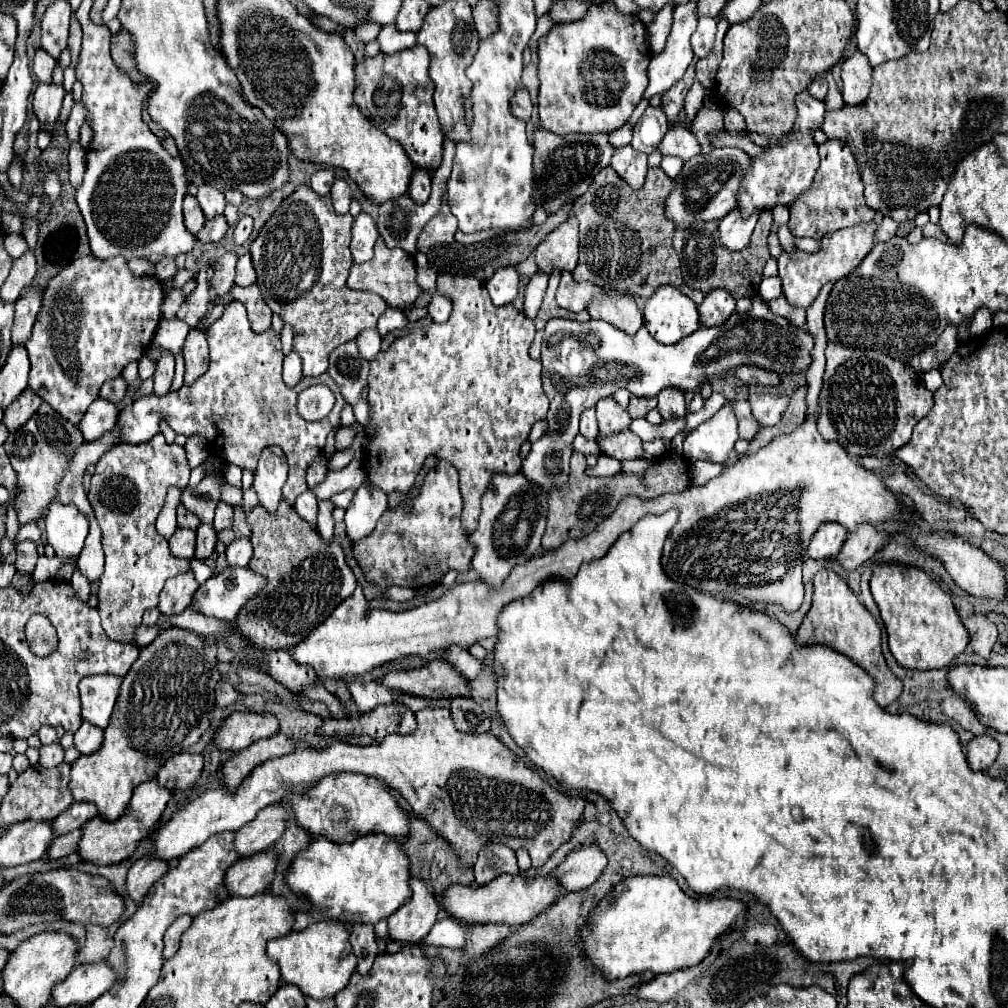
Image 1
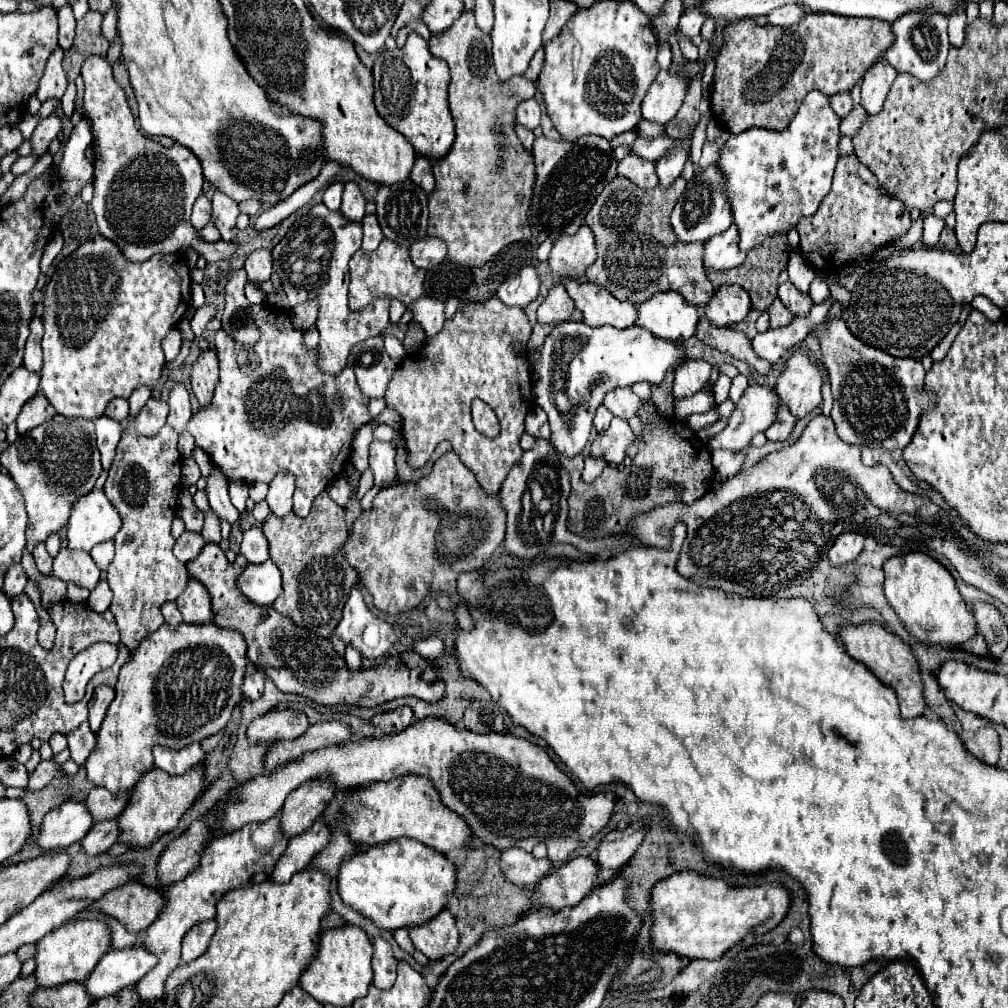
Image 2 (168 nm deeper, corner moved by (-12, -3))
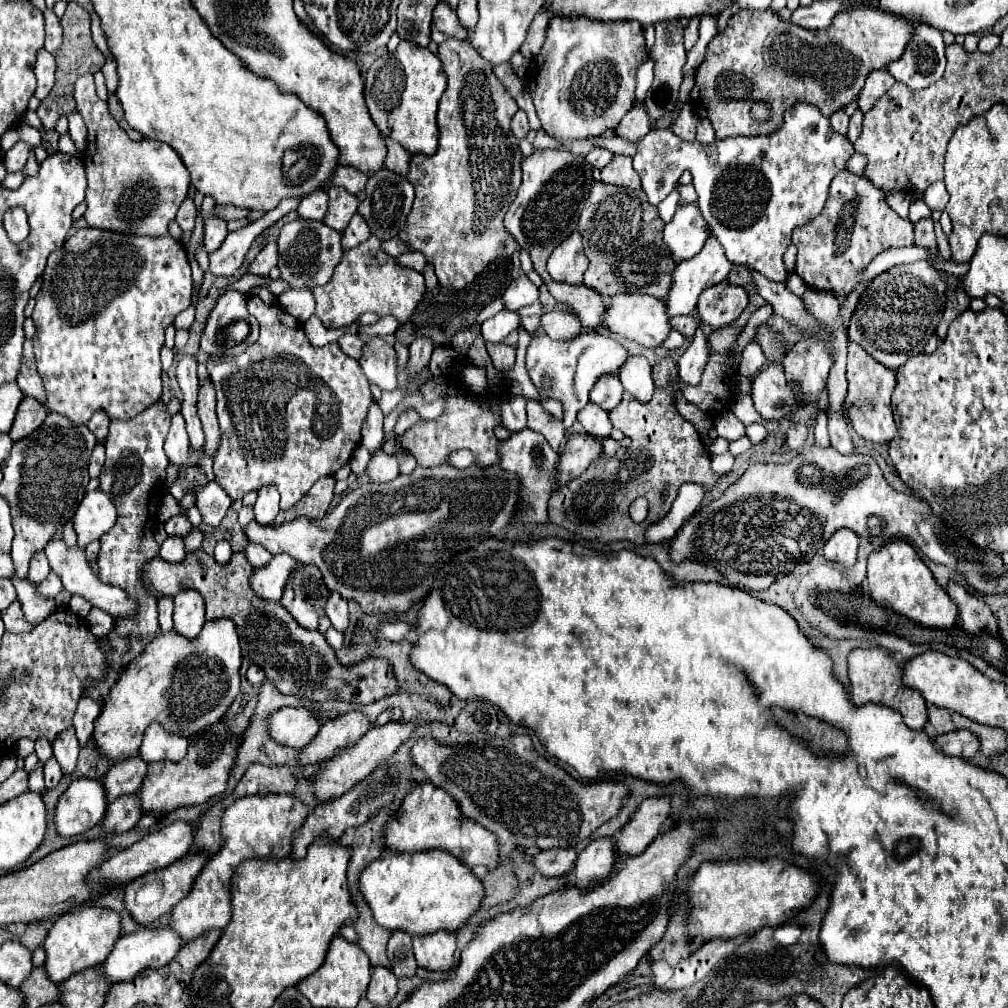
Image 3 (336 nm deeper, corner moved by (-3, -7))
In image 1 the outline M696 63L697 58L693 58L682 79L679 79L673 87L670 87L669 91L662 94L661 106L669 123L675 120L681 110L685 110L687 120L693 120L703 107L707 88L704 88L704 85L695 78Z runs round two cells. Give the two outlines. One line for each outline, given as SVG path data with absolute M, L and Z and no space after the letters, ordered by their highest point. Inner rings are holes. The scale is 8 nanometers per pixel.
M693 58L682 79L679 79L673 87L670 87L669 91L665 91L665 93L662 94L661 106L666 113L666 118L668 118L669 123L675 120L675 117L678 116L679 111L683 110L685 97L695 81L696 63L697 58Z
M695 78L694 84L691 89L688 90L688 94L685 97L683 110L687 116L687 120L693 120L696 118L696 114L703 107L703 100L706 94L707 88Z

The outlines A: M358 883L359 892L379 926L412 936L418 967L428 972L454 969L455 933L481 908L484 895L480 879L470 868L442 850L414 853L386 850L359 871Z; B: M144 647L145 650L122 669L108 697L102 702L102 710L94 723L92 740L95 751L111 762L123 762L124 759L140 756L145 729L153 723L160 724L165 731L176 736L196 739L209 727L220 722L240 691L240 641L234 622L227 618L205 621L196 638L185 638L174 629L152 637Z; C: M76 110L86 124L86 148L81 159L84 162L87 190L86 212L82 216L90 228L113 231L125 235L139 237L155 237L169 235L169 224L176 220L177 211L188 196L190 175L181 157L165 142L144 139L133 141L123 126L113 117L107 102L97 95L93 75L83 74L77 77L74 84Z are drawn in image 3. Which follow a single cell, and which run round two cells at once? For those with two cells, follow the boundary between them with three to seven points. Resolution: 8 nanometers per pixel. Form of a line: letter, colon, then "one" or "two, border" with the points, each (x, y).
A: two, border (454, 933), (441, 929), (431, 933), (412, 936)
B: one
C: one

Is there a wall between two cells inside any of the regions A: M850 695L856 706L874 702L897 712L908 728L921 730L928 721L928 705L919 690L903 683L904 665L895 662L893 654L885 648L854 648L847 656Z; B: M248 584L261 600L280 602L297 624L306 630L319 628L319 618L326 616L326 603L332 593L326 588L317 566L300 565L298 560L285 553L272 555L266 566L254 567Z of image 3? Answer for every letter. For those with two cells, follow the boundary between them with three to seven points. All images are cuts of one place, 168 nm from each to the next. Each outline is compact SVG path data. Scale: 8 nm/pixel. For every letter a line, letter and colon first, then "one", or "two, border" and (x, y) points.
A: one
B: two, border (300, 565), (288, 576), (282, 589), (280, 601)

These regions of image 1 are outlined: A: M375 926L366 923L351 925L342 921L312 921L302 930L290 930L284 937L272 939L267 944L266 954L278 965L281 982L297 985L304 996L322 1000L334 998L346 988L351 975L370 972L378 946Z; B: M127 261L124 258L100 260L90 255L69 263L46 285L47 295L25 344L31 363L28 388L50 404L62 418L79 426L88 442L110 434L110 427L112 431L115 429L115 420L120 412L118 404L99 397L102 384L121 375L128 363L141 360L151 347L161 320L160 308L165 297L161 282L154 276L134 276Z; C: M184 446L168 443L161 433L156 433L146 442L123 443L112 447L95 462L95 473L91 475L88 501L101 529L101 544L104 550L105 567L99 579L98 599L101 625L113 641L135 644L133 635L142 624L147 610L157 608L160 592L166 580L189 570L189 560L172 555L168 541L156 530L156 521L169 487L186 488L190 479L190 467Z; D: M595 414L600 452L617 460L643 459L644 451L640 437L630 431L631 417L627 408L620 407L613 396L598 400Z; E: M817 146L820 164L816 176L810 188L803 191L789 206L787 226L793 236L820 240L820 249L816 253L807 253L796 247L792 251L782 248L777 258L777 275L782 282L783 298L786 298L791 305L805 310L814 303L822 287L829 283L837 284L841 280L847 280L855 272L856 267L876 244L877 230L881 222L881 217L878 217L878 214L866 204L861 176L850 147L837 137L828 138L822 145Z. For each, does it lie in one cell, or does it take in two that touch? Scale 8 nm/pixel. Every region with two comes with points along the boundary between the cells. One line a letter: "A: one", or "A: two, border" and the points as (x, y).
A: two, border (349, 925), (348, 939), (353, 955), (356, 958), (356, 970)
B: two, border (99, 397), (86, 409), (78, 423), (79, 425)
C: one
D: two, border (628, 428), (625, 427), (608, 436), (599, 436)
E: two, border (877, 217), (829, 232), (818, 239)

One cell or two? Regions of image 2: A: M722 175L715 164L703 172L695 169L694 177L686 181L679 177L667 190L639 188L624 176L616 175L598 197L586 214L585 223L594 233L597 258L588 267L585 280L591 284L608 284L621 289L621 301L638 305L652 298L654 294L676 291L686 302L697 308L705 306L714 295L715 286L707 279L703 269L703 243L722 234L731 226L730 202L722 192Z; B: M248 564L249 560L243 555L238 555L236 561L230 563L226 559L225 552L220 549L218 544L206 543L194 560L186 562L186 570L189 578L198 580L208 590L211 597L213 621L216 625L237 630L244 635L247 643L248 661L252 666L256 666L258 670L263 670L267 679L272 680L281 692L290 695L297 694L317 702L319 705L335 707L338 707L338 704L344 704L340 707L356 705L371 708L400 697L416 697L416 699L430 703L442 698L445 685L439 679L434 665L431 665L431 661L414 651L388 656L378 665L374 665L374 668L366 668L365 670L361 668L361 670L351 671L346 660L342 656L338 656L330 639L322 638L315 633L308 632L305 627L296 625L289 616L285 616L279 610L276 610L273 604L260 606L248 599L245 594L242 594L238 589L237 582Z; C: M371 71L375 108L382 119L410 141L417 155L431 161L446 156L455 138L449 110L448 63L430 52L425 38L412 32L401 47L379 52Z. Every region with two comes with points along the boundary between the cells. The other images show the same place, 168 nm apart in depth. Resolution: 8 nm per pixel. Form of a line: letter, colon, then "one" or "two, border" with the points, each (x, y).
A: two, border (687, 181), (685, 188), (671, 209), (670, 225), (673, 233), (684, 242), (702, 243)
B: one
C: one

